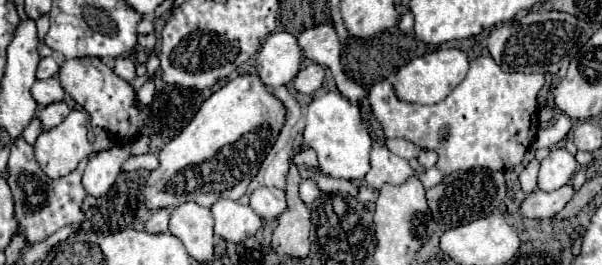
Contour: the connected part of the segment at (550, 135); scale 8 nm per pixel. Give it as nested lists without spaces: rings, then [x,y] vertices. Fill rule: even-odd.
[[[557,111],[557,113],[553,115],[549,127],[539,129],[533,147],[535,147],[535,149],[539,149],[539,147],[551,149],[551,147],[555,147],[559,141],[563,141],[563,139],[567,137],[569,129],[571,129],[571,119],[569,119],[565,113]]]

